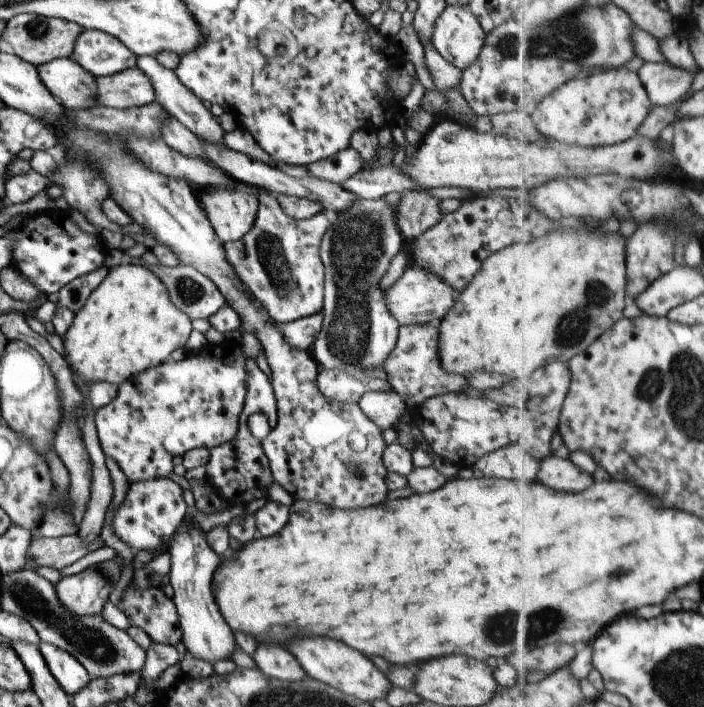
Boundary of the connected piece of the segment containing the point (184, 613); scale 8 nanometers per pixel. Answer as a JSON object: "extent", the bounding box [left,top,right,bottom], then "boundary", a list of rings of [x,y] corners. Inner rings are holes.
{"extent":[168,526,238,665],"boundary":[[[180,526],[177,530],[168,549],[172,560],[169,584],[174,588],[173,601],[181,626],[181,641],[186,647],[186,652],[212,665],[218,660],[232,660],[232,654],[238,644],[218,610],[212,590],[212,578],[222,557],[208,546],[206,533],[200,528]]]}

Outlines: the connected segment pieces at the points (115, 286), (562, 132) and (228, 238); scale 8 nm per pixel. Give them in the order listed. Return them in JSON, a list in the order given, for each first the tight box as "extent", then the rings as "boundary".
[{"extent":[62,264,192,386],"boundary":[[[139,264],[117,265],[109,269],[108,276],[76,312],[72,326],[62,336],[62,344],[66,350],[64,358],[70,370],[76,372],[76,376],[80,376],[84,384],[89,386],[94,382],[108,382],[120,386],[134,374],[164,364],[174,350],[184,348],[192,331],[191,318],[174,306],[166,285],[156,274]]]},{"extent":[529,68,653,148],"boundary":[[[622,68],[571,80],[547,96],[529,118],[550,140],[596,148],[634,138],[652,114],[653,106],[640,73]]]},{"extent":[201,188,259,243],"boundary":[[[205,188],[201,206],[220,242],[235,243],[254,226],[259,197],[236,188]]]}]

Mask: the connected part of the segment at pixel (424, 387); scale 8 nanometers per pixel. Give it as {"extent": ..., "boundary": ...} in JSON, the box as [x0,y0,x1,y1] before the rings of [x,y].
{"extent":[384,323,470,410],"boundary":[[[437,323],[430,325],[401,326],[396,348],[390,352],[390,356],[384,362],[384,370],[388,376],[394,392],[400,394],[408,410],[413,407],[421,407],[426,400],[434,396],[449,395],[450,392],[464,392],[470,384],[465,376],[450,374],[438,358],[438,329]]]}

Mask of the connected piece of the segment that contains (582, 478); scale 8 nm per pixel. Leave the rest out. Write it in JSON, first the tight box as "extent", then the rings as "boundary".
{"extent":[538,454,594,492],"boundary":[[[553,454],[547,459],[542,459],[542,462],[538,480],[542,480],[554,490],[582,492],[590,484],[594,484],[594,476],[588,470],[580,468],[571,458],[560,458]]]}

